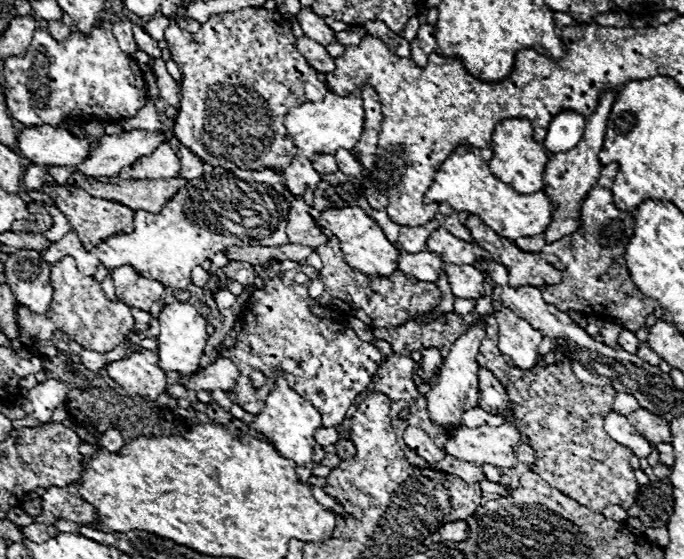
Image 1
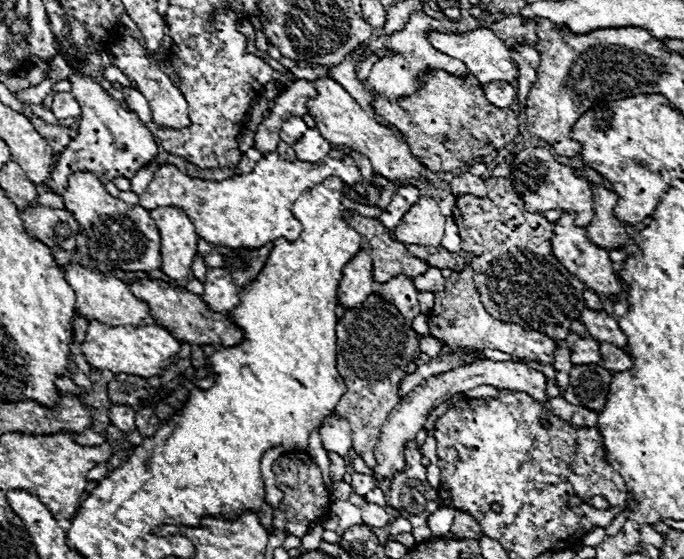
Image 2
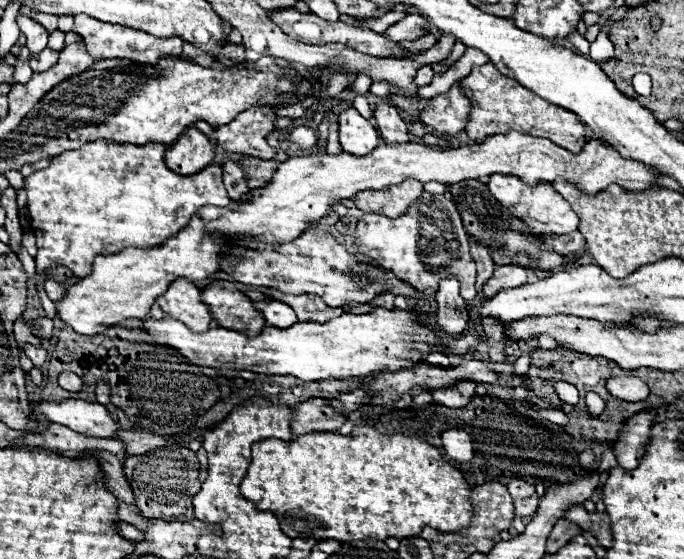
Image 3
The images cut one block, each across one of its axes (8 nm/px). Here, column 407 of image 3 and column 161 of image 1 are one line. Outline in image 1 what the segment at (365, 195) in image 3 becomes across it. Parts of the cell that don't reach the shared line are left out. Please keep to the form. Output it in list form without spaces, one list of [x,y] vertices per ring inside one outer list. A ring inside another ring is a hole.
[[[72,174],[68,178],[68,184],[80,186],[86,192],[90,192],[96,198],[108,198],[116,200],[120,204],[126,204],[132,210],[146,210],[152,214],[158,214],[162,206],[180,190],[188,184],[184,178],[174,178],[174,180],[122,180],[118,176],[106,178],[106,182],[92,180],[84,174]]]

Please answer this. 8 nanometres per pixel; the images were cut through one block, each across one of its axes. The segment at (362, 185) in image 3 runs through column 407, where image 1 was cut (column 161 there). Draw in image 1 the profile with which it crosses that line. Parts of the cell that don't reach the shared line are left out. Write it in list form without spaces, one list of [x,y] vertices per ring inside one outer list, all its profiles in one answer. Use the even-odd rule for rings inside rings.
[[[164,142],[152,154],[142,156],[132,164],[132,178],[136,180],[168,180],[180,172],[180,160],[174,150]]]

